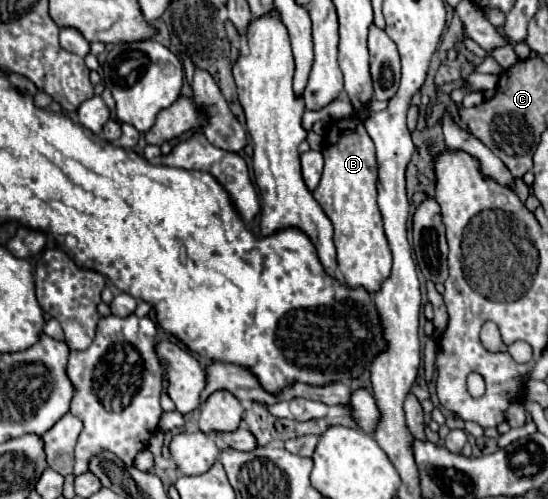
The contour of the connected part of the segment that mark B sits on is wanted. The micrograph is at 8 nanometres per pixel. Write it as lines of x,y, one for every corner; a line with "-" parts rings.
340,119
340,121
332,121
328,125
328,133
326,133
326,147
322,149
324,153
324,173
322,173
322,181
318,185
318,189
314,191
316,201
322,205
324,213
328,215
328,219
334,225
334,245
338,249
338,269
344,277
344,281
348,283
348,287
352,289
366,289
370,295
376,293
376,289
380,289
380,281
388,279
388,273
392,271
392,253
384,235
384,227
382,227
382,213
378,209
376,203
376,179
378,179
378,171
376,171
376,155
374,155
374,143
368,137
364,123
360,119

